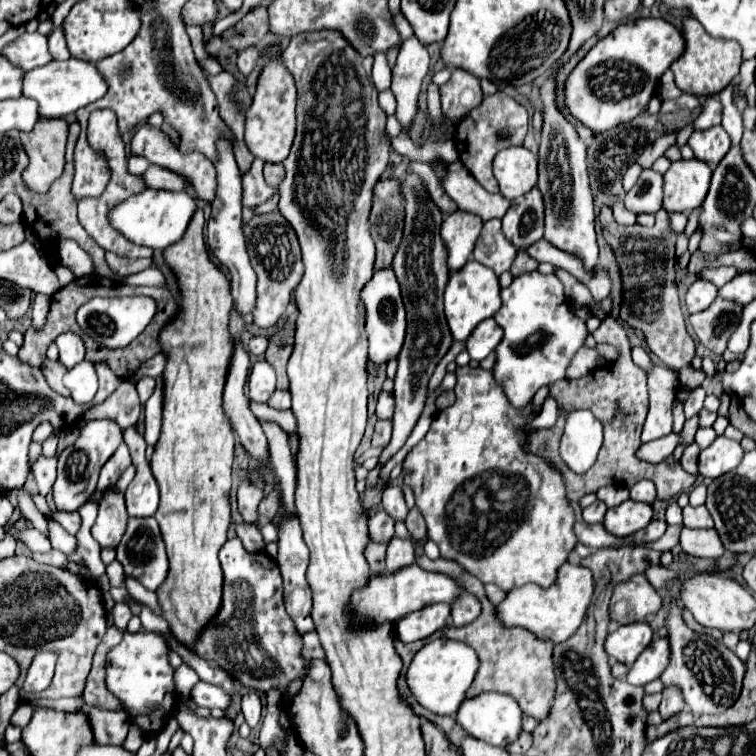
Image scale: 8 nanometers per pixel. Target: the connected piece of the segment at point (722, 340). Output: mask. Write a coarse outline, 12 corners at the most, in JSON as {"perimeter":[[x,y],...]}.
{"perimeter":[[717,298],[691,314],[693,334],[723,354],[735,330],[739,304]]}

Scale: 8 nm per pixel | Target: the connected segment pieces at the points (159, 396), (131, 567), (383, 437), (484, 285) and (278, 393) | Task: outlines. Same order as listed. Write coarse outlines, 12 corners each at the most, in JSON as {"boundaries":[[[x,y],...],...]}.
{"boundaries":[[[163,378],[145,402],[145,440],[155,444],[161,432]],[[129,518],[117,560],[155,592],[167,554],[155,518]],[[392,421],[375,424],[373,446],[387,446],[392,435]],[[469,260],[451,272],[445,316],[453,340],[467,340],[501,308],[491,268]],[[275,390],[269,406],[277,410],[291,408],[291,394],[287,390]]]}

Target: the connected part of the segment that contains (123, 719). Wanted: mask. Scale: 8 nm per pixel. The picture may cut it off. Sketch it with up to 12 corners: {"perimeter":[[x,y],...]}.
{"perimeter":[[89,708],[99,746],[123,746],[127,712]]}

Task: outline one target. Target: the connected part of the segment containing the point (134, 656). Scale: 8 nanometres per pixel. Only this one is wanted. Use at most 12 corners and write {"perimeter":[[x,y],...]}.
{"perimeter":[[125,632],[107,654],[107,688],[145,734],[177,693],[169,642]]}

